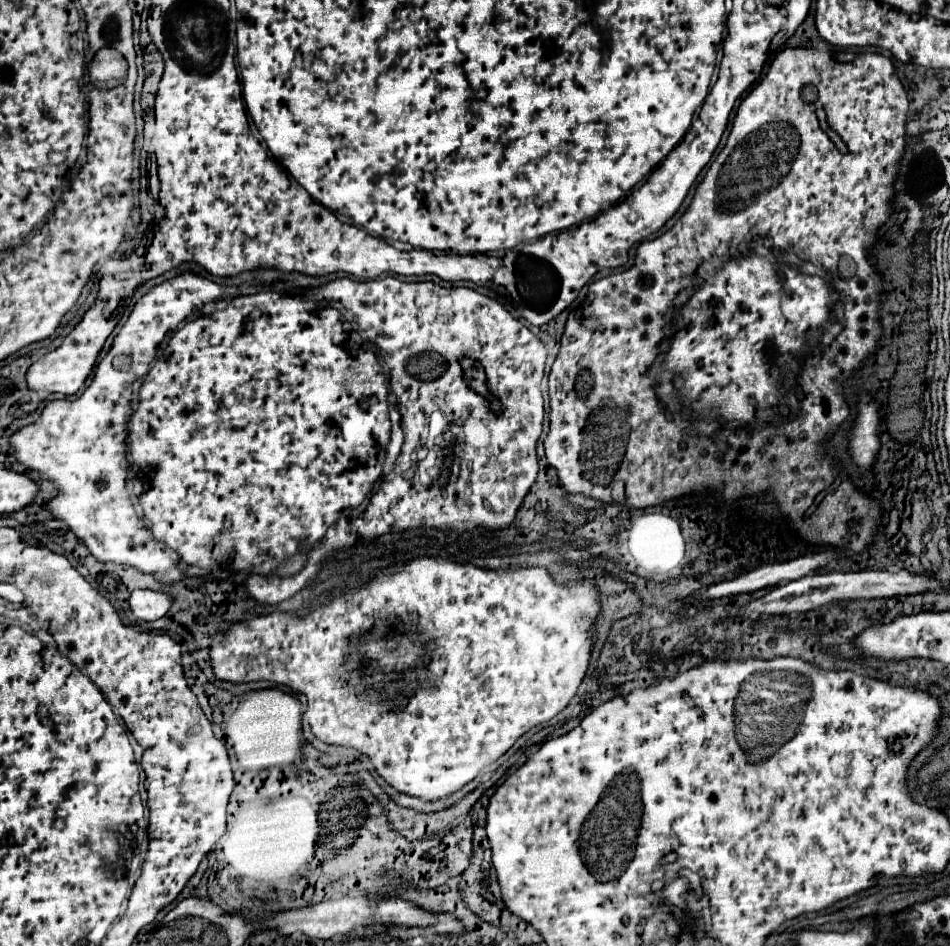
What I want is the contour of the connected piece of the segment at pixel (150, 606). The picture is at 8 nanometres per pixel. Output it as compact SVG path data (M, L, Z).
M133 591L129 597L129 609L139 621L157 621L171 607L171 597L167 593L155 591Z

